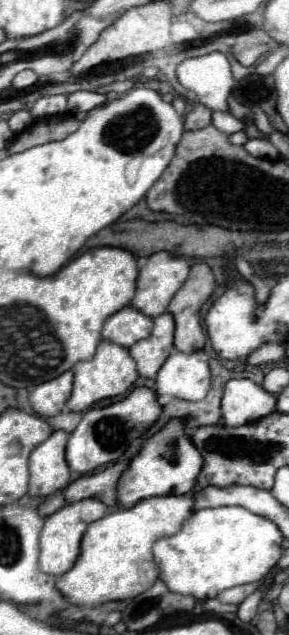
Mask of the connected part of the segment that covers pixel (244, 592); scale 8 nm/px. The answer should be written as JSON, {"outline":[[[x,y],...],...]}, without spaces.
{"outline":[[[258,581],[258,583],[248,583],[248,585],[238,585],[238,587],[232,587],[232,589],[222,591],[222,595],[218,595],[218,599],[220,599],[222,603],[240,605],[240,603],[242,603],[250,593],[254,593],[258,587],[260,587],[260,581]]]}

